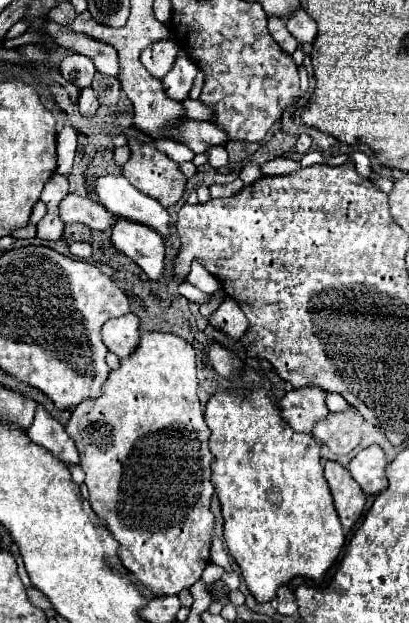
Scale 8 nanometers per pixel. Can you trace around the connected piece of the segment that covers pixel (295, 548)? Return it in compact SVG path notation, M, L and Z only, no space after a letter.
M249 390L247 398L243 398L241 394L229 394L229 392L223 392L223 394L215 394L209 402L207 402L207 410L205 410L205 422L207 426L211 428L211 454L215 456L215 462L211 464L211 482L215 486L215 494L219 498L219 504L221 504L221 514L223 514L223 538L225 538L225 544L227 544L227 550L229 554L233 556L233 560L237 562L239 570L241 570L241 576L249 588L249 592L255 596L257 602L271 602L275 598L275 592L279 586L285 586L289 584L293 578L301 576L309 582L313 582L313 586L321 586L323 578L325 578L325 572L331 568L331 564L339 558L341 554L341 548L345 544L345 534L341 530L341 522L339 522L339 516L335 512L335 506L333 506L333 500L331 500L331 492L329 492L329 486L327 486L327 480L323 478L323 464L321 464L321 446L317 444L317 440L311 436L311 434L305 434L305 432L293 432L293 428L281 418L281 412L277 408L277 404L273 402L273 398L265 392L265 390Z

